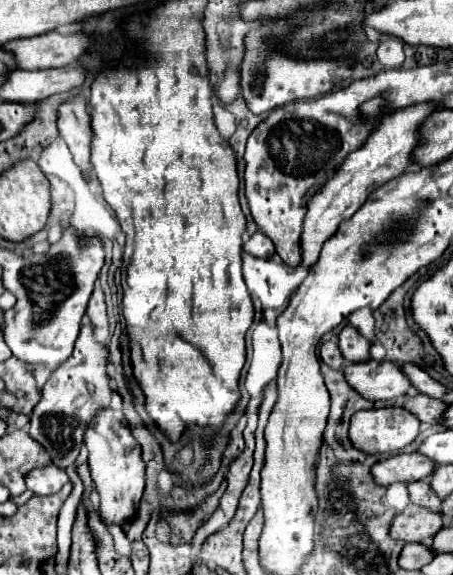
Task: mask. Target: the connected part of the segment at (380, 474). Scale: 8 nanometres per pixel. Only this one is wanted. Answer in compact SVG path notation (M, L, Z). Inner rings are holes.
M419 452L397 454L387 460L381 460L373 466L373 476L379 484L389 486L393 482L415 482L431 476L435 470L433 460Z

